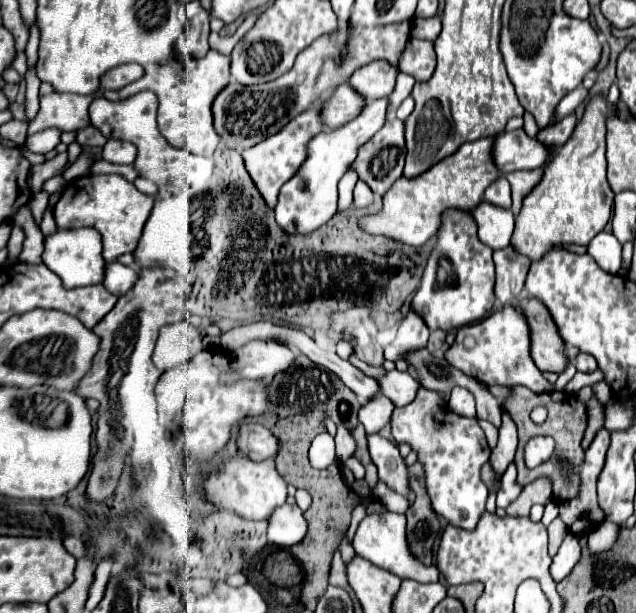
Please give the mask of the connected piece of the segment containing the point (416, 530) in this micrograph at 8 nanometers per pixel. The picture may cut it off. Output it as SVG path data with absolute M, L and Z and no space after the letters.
M415 462L411 466L411 490L415 492L415 502L407 510L407 540L413 554L421 558L421 562L433 564L431 548L433 548L433 542L443 534L445 526L441 524L427 496L421 462Z

